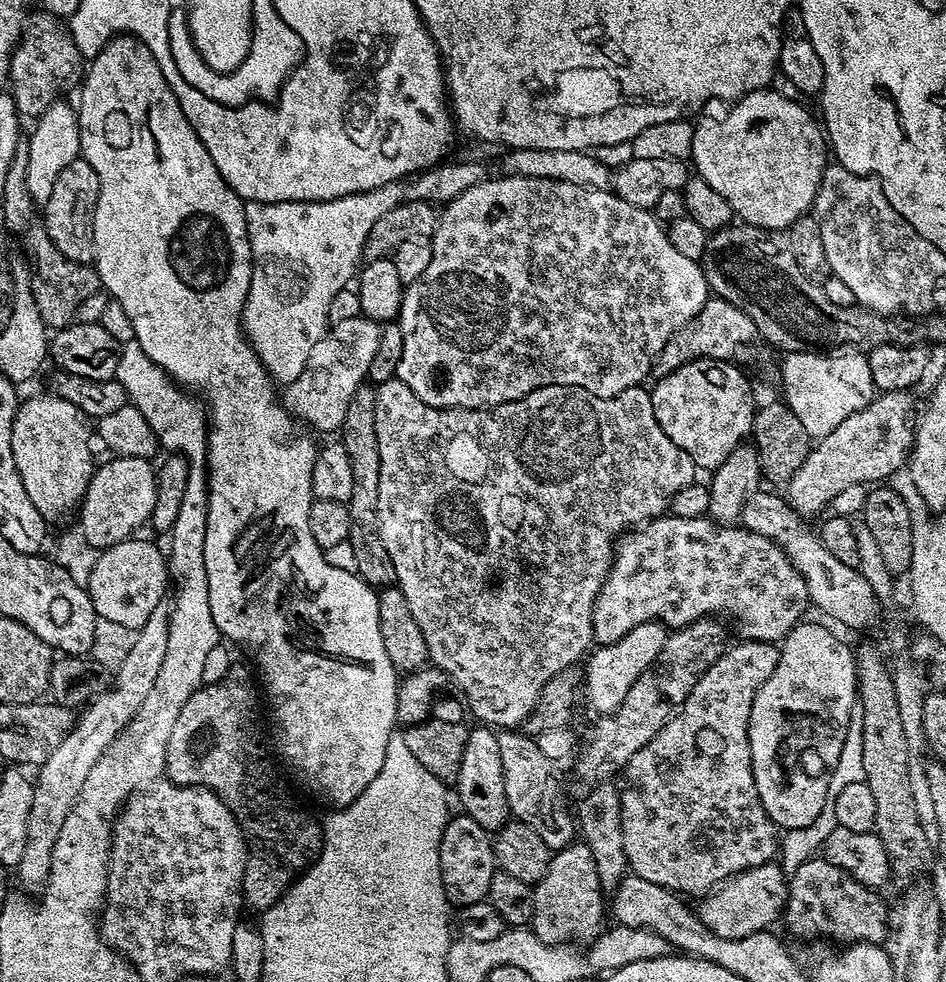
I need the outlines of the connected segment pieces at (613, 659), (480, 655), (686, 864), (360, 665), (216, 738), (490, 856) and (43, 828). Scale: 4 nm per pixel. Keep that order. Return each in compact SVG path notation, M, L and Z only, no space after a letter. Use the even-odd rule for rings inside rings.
M651 620L645 624L634 626L618 642L599 645L587 657L588 664L586 663L584 668L586 700L588 696L589 702L597 708L597 713L611 714L618 710L618 706L622 706L622 698L626 698L626 694L630 694L630 686L634 686L634 682L638 682L638 678L642 678L644 671L658 658L668 634L669 629L665 628L663 624Z
M393 378L382 382L376 388L376 433L378 434L378 458L380 459L378 526L380 527L382 546L386 546L386 554L390 554L390 562L394 562L394 574L398 581L398 587L402 590L402 594L406 594L406 603L410 605L410 610L414 610L414 618L418 622L418 626L422 626L422 638L426 638L428 659L435 667L444 671L456 683L456 687L460 689L471 715L475 719L477 716L480 719L477 721L481 725L495 726L500 730L515 729L517 726L523 725L524 719L534 710L534 706L542 694L542 686L546 686L546 682L550 682L550 678L554 678L554 674L573 667L579 661L576 659L580 655L583 657L593 647L592 615L594 614L594 602L602 590L604 580L608 576L608 571L612 568L614 545L617 539L623 536L625 532L635 529L637 526L643 526L648 521L657 520L659 516L665 515L672 507L674 494L678 494L678 490L682 490L687 484L693 483L697 479L698 469L696 464L690 458L690 454L686 454L686 450L674 446L674 442L670 442L670 438L666 438L666 430L662 430L662 426L658 426L658 418L654 418L651 391L647 387L644 388L644 386L627 388L625 392L620 392L617 396L611 396L607 400L601 396L590 394L590 390L582 390L574 386L551 384L550 386L535 388L533 392L517 400L511 400L505 404L495 404L495 406L489 409L435 408L434 406L426 406L426 402L422 402L422 398L418 398L418 394L414 394L414 390L410 390L410 386L406 386L406 382ZM492 576L494 579L500 580L500 588L492 588Z
M740 640L702 674L698 686L675 716L628 760L622 770L625 784L619 789L622 842L631 875L677 894L707 894L740 872L769 863L778 852L778 829L766 814L752 773L750 758L750 706L756 692L774 674L780 649L776 644Z
M113 36L107 46L87 65L79 92L80 156L90 162L90 166L94 166L94 174L98 174L100 179L100 193L94 210L94 267L100 276L103 291L111 299L118 301L122 310L126 310L126 315L134 326L135 340L142 346L147 358L156 363L176 384L199 394L211 416L208 429L208 513L204 543L210 614L221 637L225 641L233 640L234 643L241 644L252 655L253 662L260 667L260 672L264 675L264 688L269 692L268 700L272 703L272 720L280 731L281 754L308 779L309 786L318 795L325 796L333 804L333 809L342 809L354 802L358 794L362 794L362 790L366 790L366 786L374 782L374 778L378 778L378 770L382 770L382 762L386 762L386 746L394 735L395 728L392 727L397 727L398 724L398 673L390 662L390 654L386 654L386 645L382 643L382 629L378 627L377 589L367 584L361 576L357 576L355 571L348 569L347 572L336 564L328 564L327 558L324 557L327 556L325 549L320 548L318 542L314 542L314 534L310 534L310 510L314 499L312 471L318 444L308 436L296 436L292 440L294 417L283 403L278 402L278 388L271 373L264 367L251 340L245 337L241 320L247 292L250 290L252 270L251 246L244 217L245 201L224 181L222 174L218 174L218 166L214 166L210 154L206 154L206 146L202 146L202 138L194 134L194 126L186 122L186 114L182 114L182 106L178 106L174 90L170 90L158 62L154 62L154 54L150 54L148 47L137 36Z
M233 666L220 681L196 689L186 706L182 706L170 730L164 766L171 783L210 789L240 823L240 828L244 831L244 842L248 846L248 861L244 871L244 903L249 909L257 908L257 913L263 914L266 909L274 907L286 894L293 880L320 855L324 846L321 821L316 821L306 809L299 808L288 797L287 790L276 777L276 768L264 749L263 738L260 737L260 708L256 705L256 688L246 669Z
M457 814L449 819L440 843L442 886L446 890L449 905L463 906L476 904L479 900L487 900L490 882L498 871L492 841L493 837L489 829L478 826L474 818Z
M165 603L154 608L147 622L138 629L135 645L114 672L112 685L81 711L82 716L77 717L63 742L52 751L44 764L39 765L37 772L40 773L34 776L32 785L34 802L30 802L30 818L26 818L26 850L22 850L20 863L14 868L14 876L16 872L22 887L40 890L48 883L54 842L58 842L58 834L62 834L62 822L66 822L76 804L82 782L86 782L86 774L94 770L94 762L98 762L98 758L104 756L105 750L124 732L154 688L155 679L166 658L169 611Z

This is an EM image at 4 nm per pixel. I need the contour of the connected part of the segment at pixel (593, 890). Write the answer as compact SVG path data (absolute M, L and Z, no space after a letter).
M573 842L553 851L546 874L536 881L532 893L534 914L530 927L542 942L584 946L605 927L606 893L598 882L598 866L594 866L594 854L588 844Z

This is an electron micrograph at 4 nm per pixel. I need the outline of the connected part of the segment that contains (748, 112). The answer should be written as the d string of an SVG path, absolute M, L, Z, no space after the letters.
M771 90L751 92L735 101L717 124L708 120L695 125L690 157L695 175L710 182L730 202L733 217L743 223L786 230L815 205L822 174L830 163L830 145L821 121L800 103Z

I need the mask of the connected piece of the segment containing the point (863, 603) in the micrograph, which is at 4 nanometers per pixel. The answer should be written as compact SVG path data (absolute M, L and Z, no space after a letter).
M767 490L752 493L744 507L742 524L754 534L762 534L783 548L806 582L813 609L825 612L830 619L837 620L848 628L868 628L879 618L882 605L874 590L870 590L866 578L862 578L859 568L851 568L838 562L838 558L834 558L834 554L830 554L826 546L822 546L819 535L804 525L807 524L805 519L797 515L783 495L775 496Z

